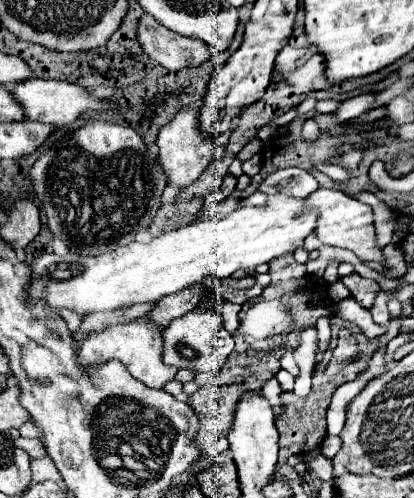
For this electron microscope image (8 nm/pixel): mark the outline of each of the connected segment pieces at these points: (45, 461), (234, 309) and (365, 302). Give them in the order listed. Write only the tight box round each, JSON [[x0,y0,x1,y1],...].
[[32,456,60,482],[214,296,242,332],[342,274,382,310]]

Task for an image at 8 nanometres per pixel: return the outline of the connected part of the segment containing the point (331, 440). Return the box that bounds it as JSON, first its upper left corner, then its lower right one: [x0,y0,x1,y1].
[321,436,342,459]

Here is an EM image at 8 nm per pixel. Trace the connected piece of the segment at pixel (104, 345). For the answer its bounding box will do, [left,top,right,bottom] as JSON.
[78,318,178,388]

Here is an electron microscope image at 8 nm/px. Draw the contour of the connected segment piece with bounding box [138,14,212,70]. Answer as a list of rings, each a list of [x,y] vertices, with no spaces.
[[[144,14],[138,24],[138,40],[144,52],[160,66],[168,70],[182,70],[188,66],[200,66],[212,58],[208,44],[198,38],[176,34],[162,26],[154,16]]]

